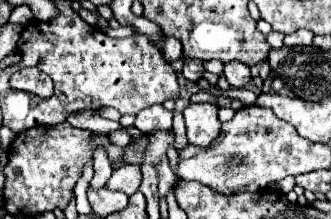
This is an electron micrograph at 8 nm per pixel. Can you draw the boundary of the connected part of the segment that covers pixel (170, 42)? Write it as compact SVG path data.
M165 37L165 43L163 43L163 57L171 63L171 61L179 59L181 55L183 55L183 51L181 51L179 39L175 39L175 37Z

